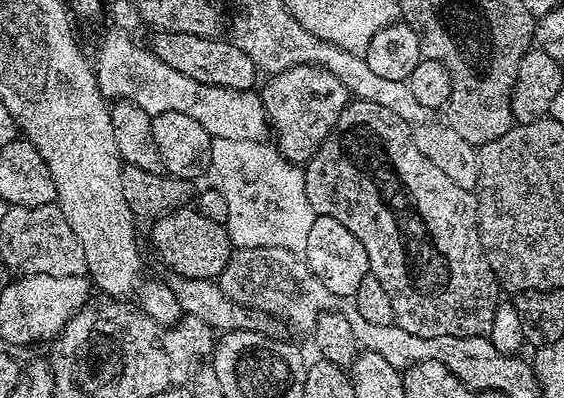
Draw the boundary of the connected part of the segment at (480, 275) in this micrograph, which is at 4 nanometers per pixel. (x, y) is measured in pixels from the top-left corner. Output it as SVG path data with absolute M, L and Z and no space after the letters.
M349 101L338 116L336 127L328 133L303 171L306 200L310 200L313 212L334 216L334 220L350 228L350 232L362 240L371 277L377 278L382 288L386 288L386 296L390 296L395 325L423 338L491 335L496 305L502 301L502 287L486 260L486 252L482 252L476 195L466 188L458 188L454 180L449 180L418 152L412 126L402 120L402 116L394 116L394 112L382 108L382 104Z

